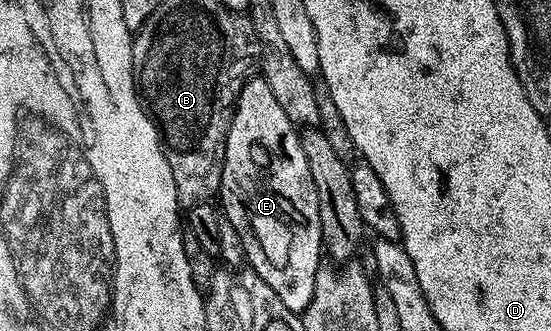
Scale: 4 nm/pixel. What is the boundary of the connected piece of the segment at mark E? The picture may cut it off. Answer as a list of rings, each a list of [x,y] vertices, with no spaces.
[[[263,76],[249,78],[236,98],[236,108],[226,136],[218,202],[223,217],[234,224],[242,240],[244,257],[250,269],[274,288],[278,300],[282,300],[286,308],[297,312],[306,309],[314,296],[314,280],[322,264],[318,192],[306,164],[306,152],[302,152],[297,127],[293,126],[290,116],[282,112]]]

